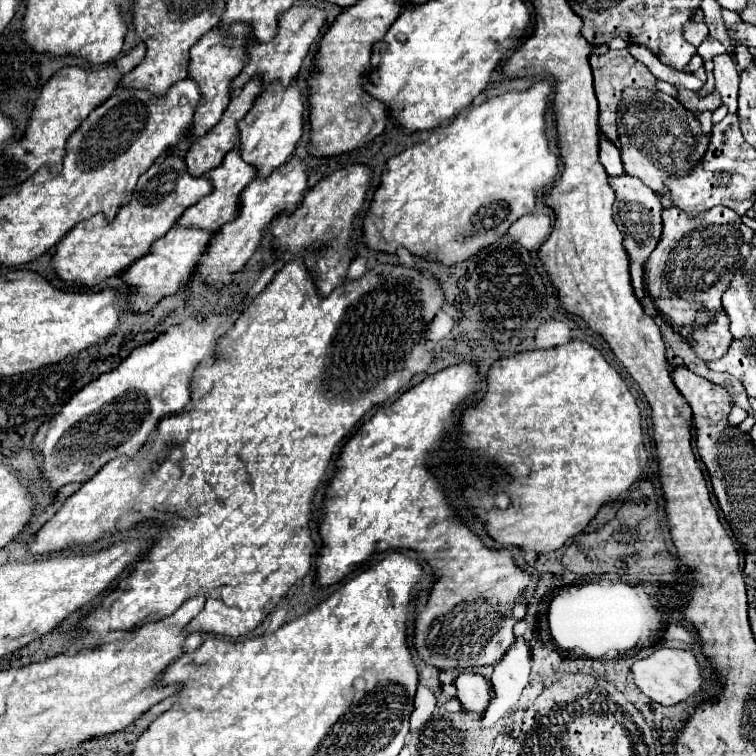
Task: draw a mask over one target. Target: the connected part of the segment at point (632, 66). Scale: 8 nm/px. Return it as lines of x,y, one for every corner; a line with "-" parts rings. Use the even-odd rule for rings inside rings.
622,49
622,51
608,51
604,55
590,55
590,65
592,65
592,71
594,71
594,89
596,89
596,99
600,103
600,131
602,135
616,143
618,141
618,131
616,131
616,117
618,117
618,107
620,107
620,101
622,101
622,91
626,87
644,87
644,89
650,89
650,91
658,91
656,83
658,79
648,71
648,67
640,61
636,61
628,49

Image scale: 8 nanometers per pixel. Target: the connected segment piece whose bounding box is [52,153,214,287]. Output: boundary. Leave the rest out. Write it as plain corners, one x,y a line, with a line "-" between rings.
176,153
166,155
164,161
154,163
138,181
136,197
130,199
124,207
118,209
118,215
112,223
104,219
104,215
92,217
76,225
58,245
52,267
56,275
64,281
78,285
98,285
106,277
112,277
124,269
128,269
136,259
150,251
150,245
164,237
182,217
182,213
202,197
210,195
214,189
212,181
202,175
192,179
184,159

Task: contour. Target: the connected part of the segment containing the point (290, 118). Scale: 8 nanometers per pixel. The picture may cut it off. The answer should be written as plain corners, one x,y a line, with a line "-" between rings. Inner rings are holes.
280,81
268,83
264,91
254,101
254,107
248,111
248,115
238,123
240,125
240,149
246,163
252,163
258,167
258,175
268,175
272,167
280,167
284,159
288,159
296,143
302,137
304,131
304,93
292,81
288,87
284,87

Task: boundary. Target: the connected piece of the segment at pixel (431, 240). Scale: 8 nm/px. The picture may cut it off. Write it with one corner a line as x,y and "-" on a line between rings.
542,79
526,91
508,91
492,97
482,105
460,113
448,125
430,131
430,137
424,143
392,157
386,163
380,187
364,217
364,241
368,247
396,253
402,245
414,255
436,259
448,267
468,259
482,247
492,245
516,219
534,211
538,197
554,185
558,175
558,157
550,151
544,121
552,89
552,83

